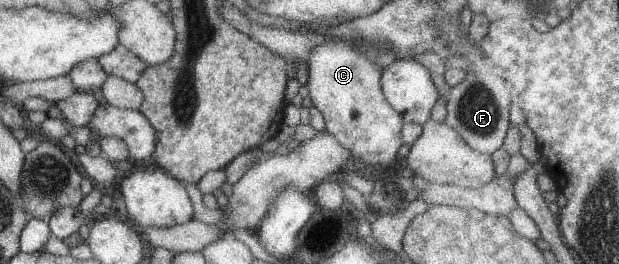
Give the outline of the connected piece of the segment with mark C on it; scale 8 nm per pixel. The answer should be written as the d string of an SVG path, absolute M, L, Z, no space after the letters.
M330 39L328 42L322 41L314 46L308 55L306 64L309 72L306 83L308 95L312 106L316 107L323 116L324 130L332 134L351 154L352 158L360 158L362 162L370 164L370 166L380 168L388 166L397 156L396 151L400 146L398 137L403 120L384 98L380 84L381 69L379 66L353 49L348 43L336 39Z

